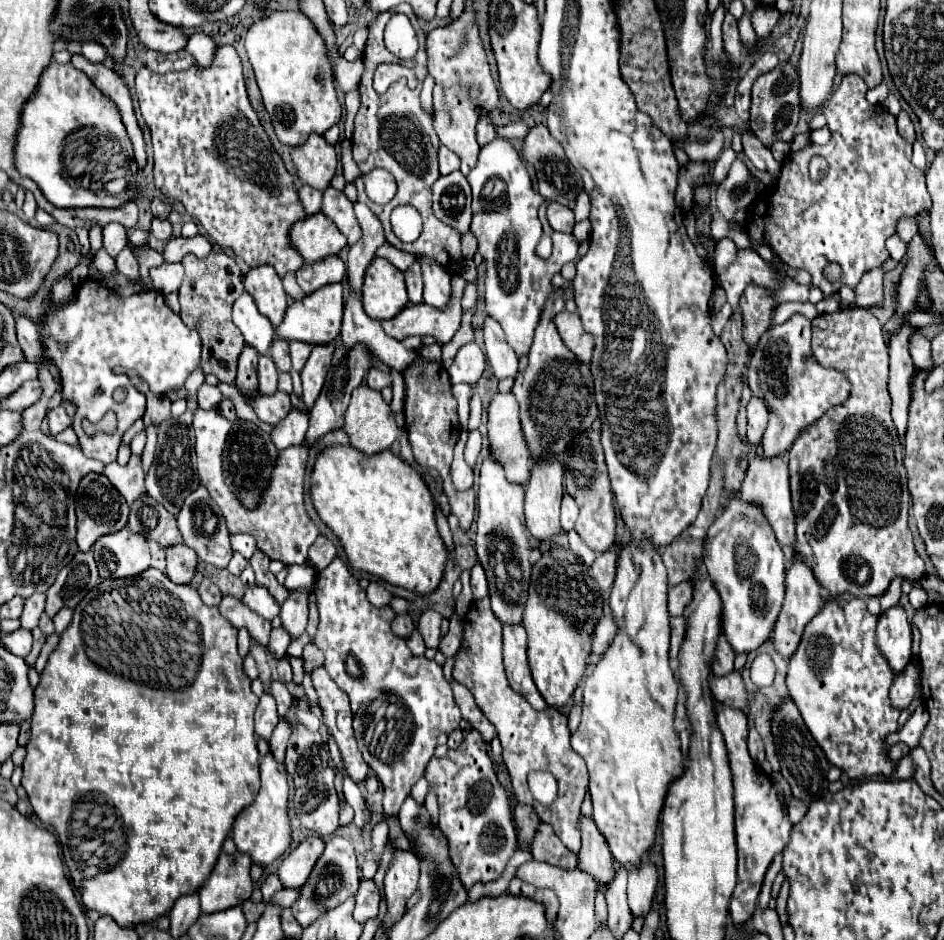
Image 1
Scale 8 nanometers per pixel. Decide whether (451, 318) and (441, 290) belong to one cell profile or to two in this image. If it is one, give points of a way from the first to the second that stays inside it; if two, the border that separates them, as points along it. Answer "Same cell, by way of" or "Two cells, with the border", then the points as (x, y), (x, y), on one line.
Two cells, with the border (424, 301), (428, 305), (435, 306), (436, 309), (446, 309), (446, 305), (448, 304), (448, 301), (450, 301), (450, 297), (452, 294), (452, 274)

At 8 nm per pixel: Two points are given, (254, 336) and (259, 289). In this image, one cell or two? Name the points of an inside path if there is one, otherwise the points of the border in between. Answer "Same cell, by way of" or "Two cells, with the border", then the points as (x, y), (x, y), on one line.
Two cells, with the border (246, 291), (255, 299), (261, 314), (267, 316), (275, 327)

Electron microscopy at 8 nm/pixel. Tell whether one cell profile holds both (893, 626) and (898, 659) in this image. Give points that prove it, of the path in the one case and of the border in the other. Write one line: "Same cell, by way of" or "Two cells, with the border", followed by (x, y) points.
Same cell, by way of (905, 631), (900, 644)

